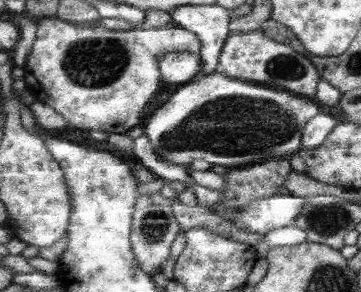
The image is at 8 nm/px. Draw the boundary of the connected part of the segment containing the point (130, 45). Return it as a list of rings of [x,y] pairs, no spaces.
[[[45,17],[41,18],[39,21],[37,38],[28,58],[25,70],[25,75],[23,78],[22,86],[27,87],[27,89],[34,95],[35,100],[41,102],[54,109],[57,113],[62,115],[70,127],[78,127],[78,129],[86,129],[91,133],[96,133],[98,130],[106,131],[109,135],[112,133],[126,134],[130,129],[134,129],[136,125],[140,126],[142,120],[142,109],[150,103],[150,99],[154,99],[154,95],[158,93],[158,89],[162,87],[162,75],[161,75],[161,61],[165,55],[174,52],[190,52],[190,53],[200,53],[203,44],[200,41],[199,36],[193,31],[188,31],[176,24],[169,26],[164,26],[161,28],[133,28],[128,31],[116,31],[108,29],[106,26],[96,24],[94,26],[85,27],[79,24],[74,24],[68,20],[63,20],[58,17]]]

